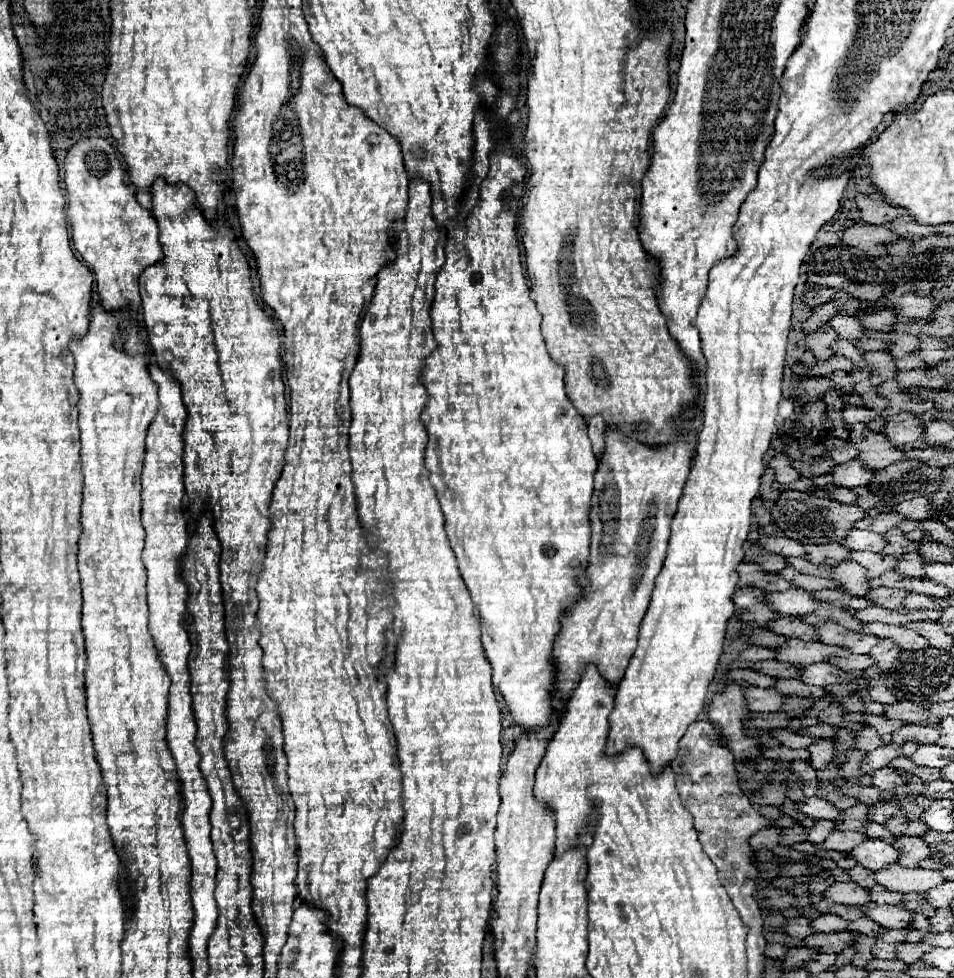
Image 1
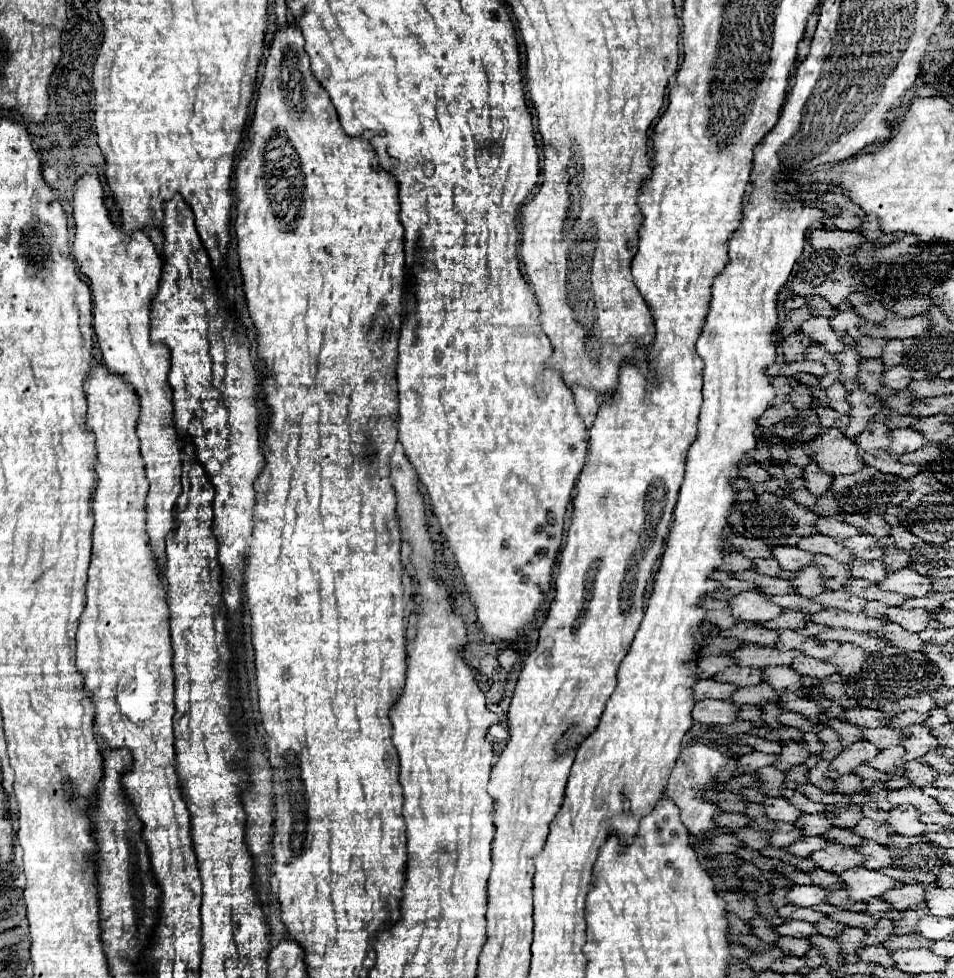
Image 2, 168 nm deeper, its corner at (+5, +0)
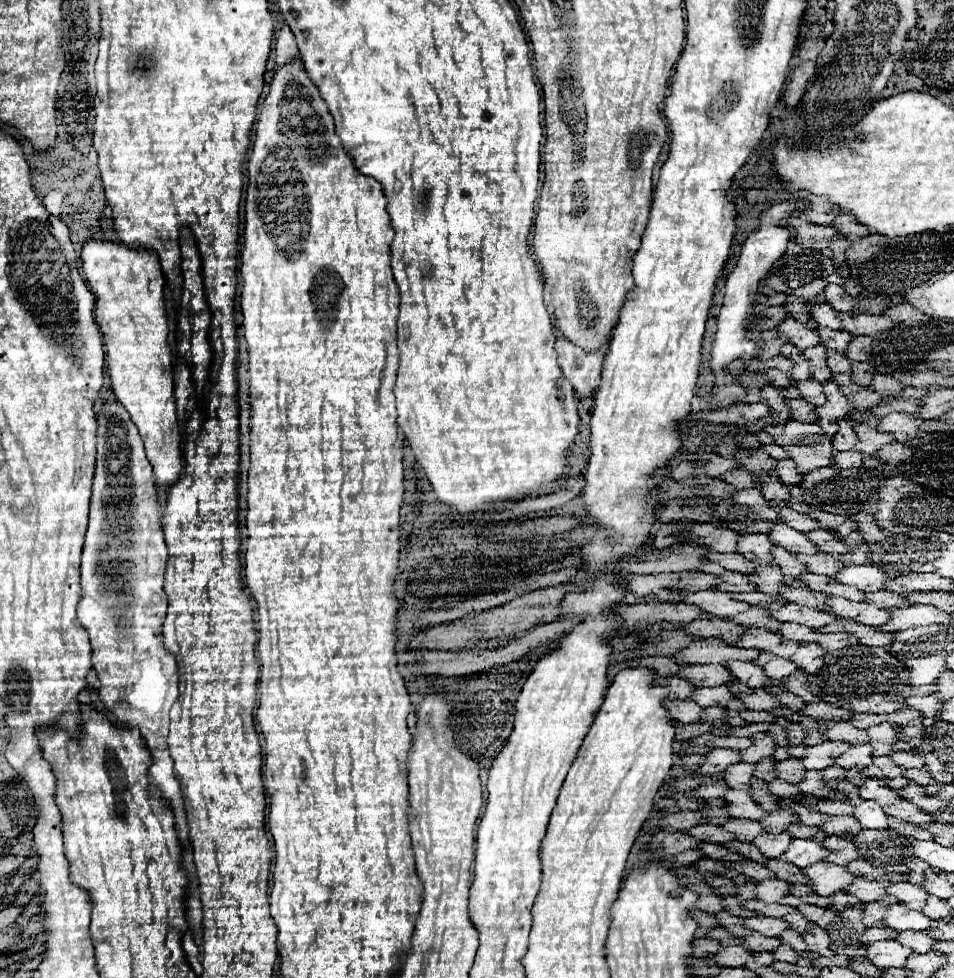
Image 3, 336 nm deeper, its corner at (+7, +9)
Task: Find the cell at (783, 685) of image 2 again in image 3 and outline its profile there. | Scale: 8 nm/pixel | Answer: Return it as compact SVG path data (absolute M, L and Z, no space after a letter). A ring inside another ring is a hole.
M733 660L727 662L725 668L729 668L729 672L743 684L751 686L751 688L767 688L769 680L765 678L765 674L761 674L761 670L753 664L753 662L741 662L741 660Z

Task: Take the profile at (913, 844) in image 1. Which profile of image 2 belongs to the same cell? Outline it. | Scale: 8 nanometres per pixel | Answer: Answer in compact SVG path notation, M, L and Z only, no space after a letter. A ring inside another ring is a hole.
M865 841L863 845L859 845L859 851L865 855L863 865L867 865L871 869L883 869L893 863L893 851L887 845Z

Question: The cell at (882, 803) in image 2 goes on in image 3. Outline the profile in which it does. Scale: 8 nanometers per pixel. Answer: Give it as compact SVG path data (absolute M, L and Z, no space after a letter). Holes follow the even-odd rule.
M840 780L836 785L834 785L834 789L847 796L854 806L855 804L859 804L862 800L859 796L858 787L846 780Z

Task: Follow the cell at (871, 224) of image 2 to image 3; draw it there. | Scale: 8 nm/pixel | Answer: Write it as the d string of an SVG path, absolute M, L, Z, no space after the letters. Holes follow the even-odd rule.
M839 214L831 224L837 228L839 234L849 236L849 238L863 238L863 236L869 234L863 224L857 224L855 220L849 220L847 214Z

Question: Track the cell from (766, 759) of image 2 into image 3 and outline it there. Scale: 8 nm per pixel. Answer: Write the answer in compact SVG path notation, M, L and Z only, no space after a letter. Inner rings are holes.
M717 748L717 750L711 750L703 756L701 764L697 766L697 774L713 776L713 774L723 772L725 768L729 768L731 764L737 764L737 762L739 762L739 752L737 750Z

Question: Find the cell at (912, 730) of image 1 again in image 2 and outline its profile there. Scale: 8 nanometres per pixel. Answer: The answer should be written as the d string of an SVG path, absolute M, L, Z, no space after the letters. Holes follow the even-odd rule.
M877 727L877 729L865 729L863 731L863 739L871 741L879 749L889 749L893 745L901 745L905 741L905 735L901 733L901 729Z

